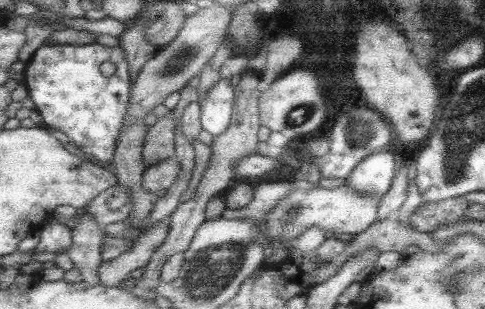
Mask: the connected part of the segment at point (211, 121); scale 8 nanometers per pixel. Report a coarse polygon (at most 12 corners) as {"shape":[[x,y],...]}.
{"shape":[[219,79],[205,91],[200,128],[222,134],[232,110],[232,86]]}

